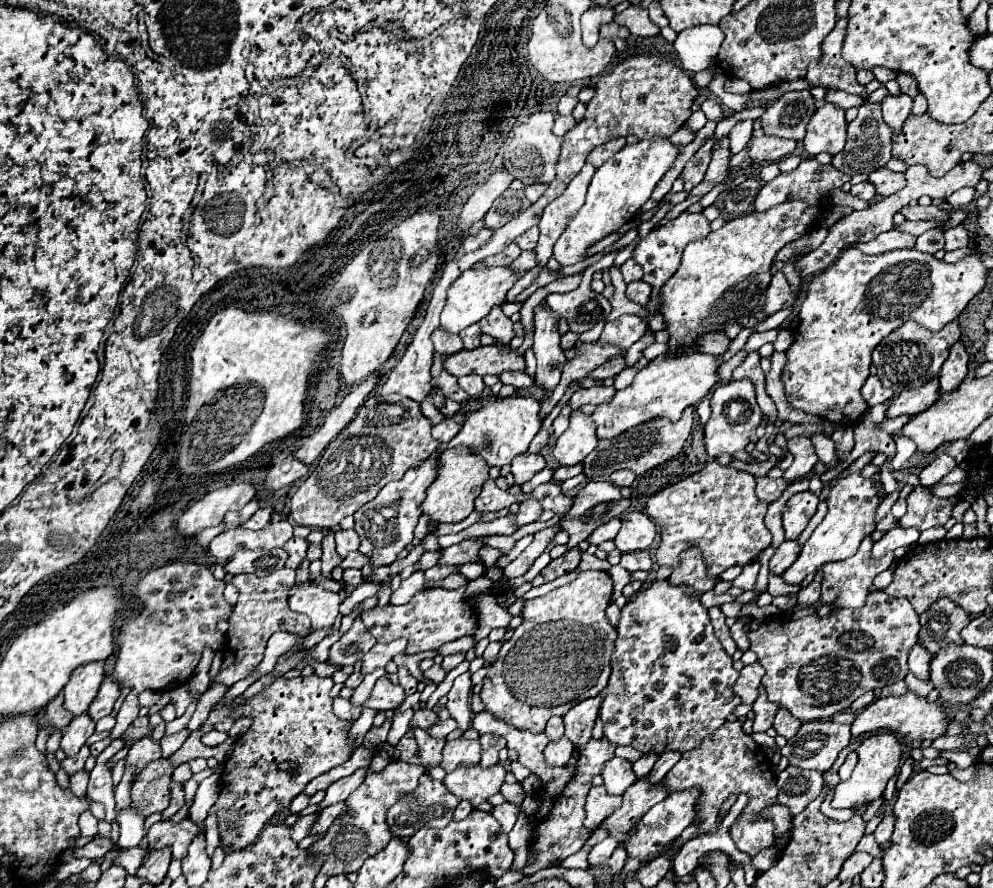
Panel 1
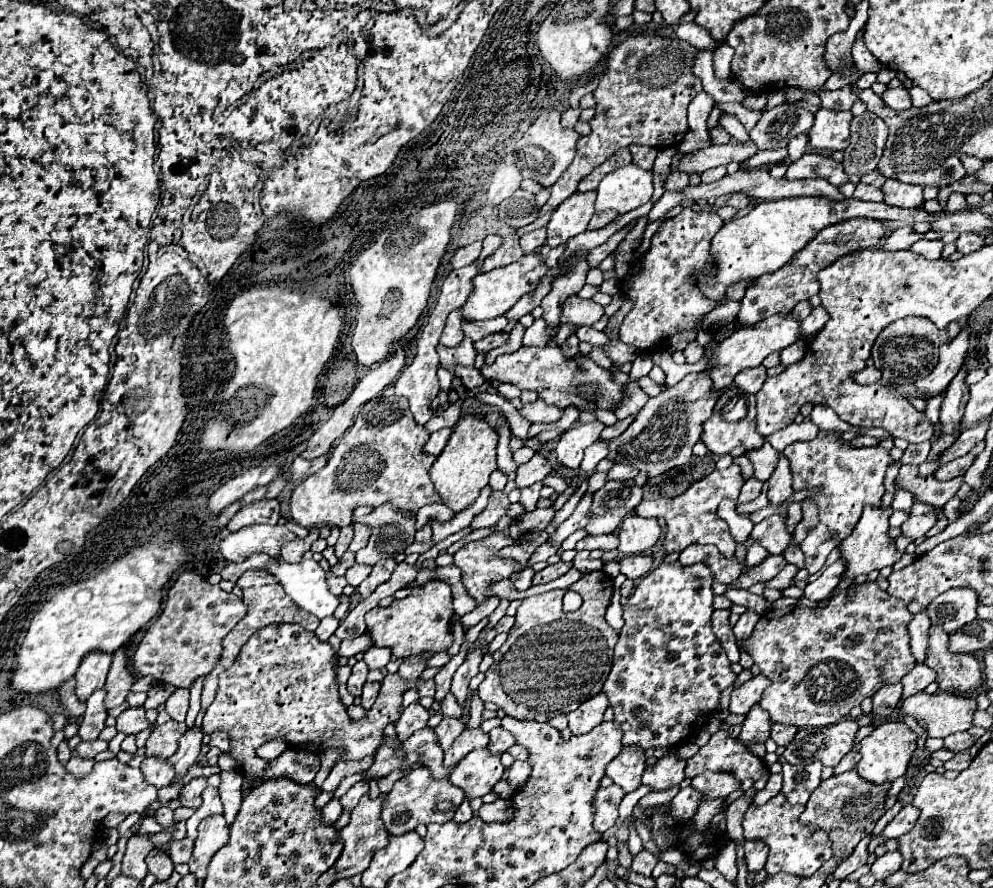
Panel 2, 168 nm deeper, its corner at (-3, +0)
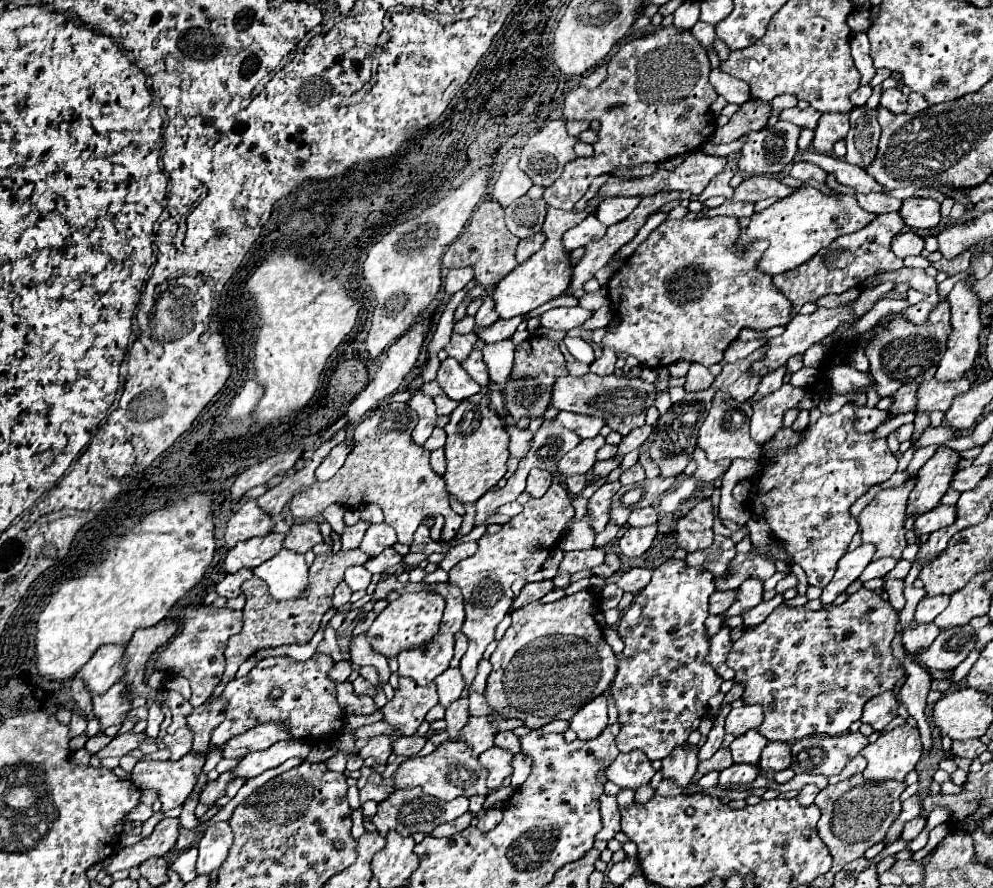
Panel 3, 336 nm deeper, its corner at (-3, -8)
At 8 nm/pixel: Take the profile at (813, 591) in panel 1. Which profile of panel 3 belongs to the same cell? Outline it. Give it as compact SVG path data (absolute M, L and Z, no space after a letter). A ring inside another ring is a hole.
M862 544L860 548L856 548L854 552L846 552L840 562L838 562L838 568L836 568L836 574L834 578L830 580L830 584L822 590L822 596L820 596L820 602L824 606L832 604L836 600L838 594L842 594L860 574L862 570L870 564L874 556L874 546L872 544Z

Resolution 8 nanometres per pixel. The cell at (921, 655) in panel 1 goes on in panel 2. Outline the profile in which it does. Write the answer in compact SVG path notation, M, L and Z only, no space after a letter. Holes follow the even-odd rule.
M926 608L914 614L914 618L908 624L910 630L910 646L916 662L924 662L926 658L926 630L930 630L930 618Z

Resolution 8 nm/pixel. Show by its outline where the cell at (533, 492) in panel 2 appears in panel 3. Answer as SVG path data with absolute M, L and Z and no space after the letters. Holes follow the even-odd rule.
M552 484L542 498L530 498L524 504L524 510L518 516L514 516L508 524L504 524L504 528L498 534L492 534L492 536L484 534L478 540L480 544L478 552L470 558L460 560L450 570L448 582L458 586L464 596L466 620L464 620L462 632L470 640L470 646L460 660L460 672L466 682L462 690L462 698L466 698L470 692L470 686L478 672L478 662L482 660L486 646L494 640L496 626L508 614L514 602L514 594L510 590L512 582L516 578L530 576L542 568L544 560L554 550L558 536L564 532L566 522L572 520L574 508L570 504L570 498L572 496L566 492L566 488L562 488L560 484Z

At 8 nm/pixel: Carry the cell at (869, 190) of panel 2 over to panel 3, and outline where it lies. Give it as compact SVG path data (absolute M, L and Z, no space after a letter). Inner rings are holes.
M856 194L858 198L858 204L866 210L866 212L872 212L872 214L886 214L886 212L896 212L900 208L900 200L892 198L892 196L886 196L886 194Z

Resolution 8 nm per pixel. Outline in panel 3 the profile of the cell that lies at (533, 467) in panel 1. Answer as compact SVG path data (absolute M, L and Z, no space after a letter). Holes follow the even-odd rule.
M534 468L534 470L530 470L528 482L526 482L526 492L534 498L540 498L550 488L550 484L552 484L552 474L546 470Z

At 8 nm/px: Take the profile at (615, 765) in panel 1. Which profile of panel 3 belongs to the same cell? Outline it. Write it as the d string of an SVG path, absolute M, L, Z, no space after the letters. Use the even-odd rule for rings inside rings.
M642 750L618 754L618 758L606 770L606 776L610 782L630 790L638 790L640 786L648 784L654 774L656 770L652 768L646 754L642 754Z

